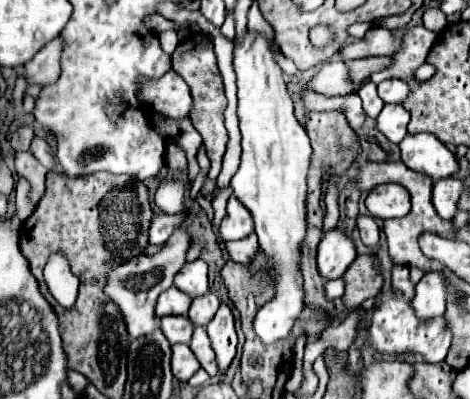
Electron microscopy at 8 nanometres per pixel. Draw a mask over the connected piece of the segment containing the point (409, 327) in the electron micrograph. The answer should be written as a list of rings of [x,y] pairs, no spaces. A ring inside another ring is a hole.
[[[397,266],[393,268],[391,276],[391,286],[383,294],[379,294],[375,300],[375,310],[371,316],[371,326],[369,326],[369,348],[375,354],[403,354],[403,352],[413,352],[413,354],[423,354],[431,364],[445,360],[447,350],[451,346],[453,334],[447,328],[445,316],[437,316],[433,320],[421,320],[413,312],[413,296],[415,296],[415,286],[409,278],[409,268]],[[401,292],[401,296],[397,296]]]

